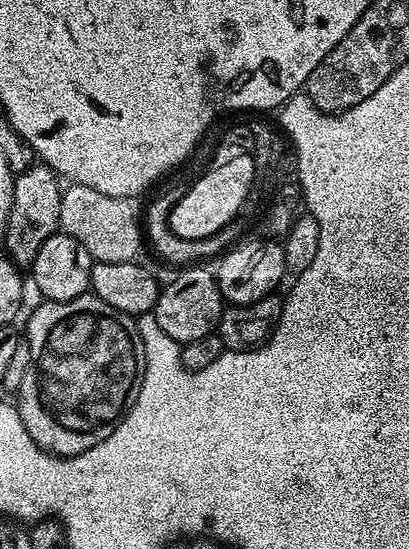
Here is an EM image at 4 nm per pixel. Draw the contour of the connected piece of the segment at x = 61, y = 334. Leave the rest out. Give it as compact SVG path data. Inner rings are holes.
M91 292L74 300L44 300L39 304L41 306L28 318L26 341L30 350L30 364L18 389L18 409L22 424L26 424L26 432L30 432L30 440L34 440L38 448L47 454L69 458L106 440L106 436L114 432L116 425L134 405L144 379L144 349L136 318L118 312L118 308L110 308L110 304Z

